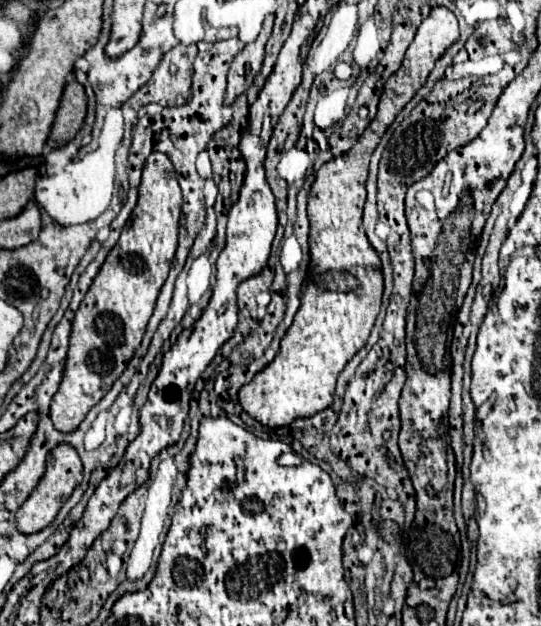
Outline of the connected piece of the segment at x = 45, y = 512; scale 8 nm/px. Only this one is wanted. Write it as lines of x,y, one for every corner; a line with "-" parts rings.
61,444
57,446
49,458
47,458
47,472
41,478
41,482
37,484
37,488
33,490
33,494
25,500
25,504
19,508
17,512
17,528
23,534
35,534
45,530
55,516
59,514
61,506
71,498
73,490
83,482
83,462
77,454
77,450
69,444

